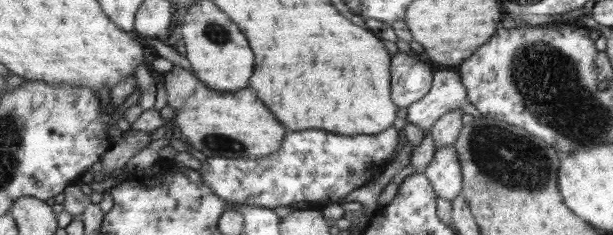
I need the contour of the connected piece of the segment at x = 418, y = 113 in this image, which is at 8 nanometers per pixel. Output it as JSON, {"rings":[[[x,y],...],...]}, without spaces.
{"rings":[[[452,68],[436,72],[428,95],[425,95],[420,102],[404,109],[404,117],[408,123],[416,125],[422,132],[427,132],[445,114],[459,109],[475,119],[481,117],[475,105],[468,99],[468,89],[465,88],[459,72],[456,68]]]}

